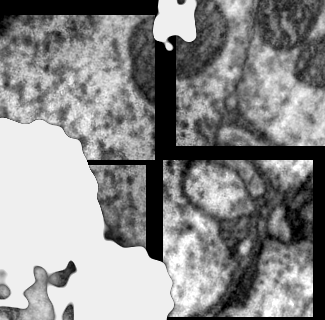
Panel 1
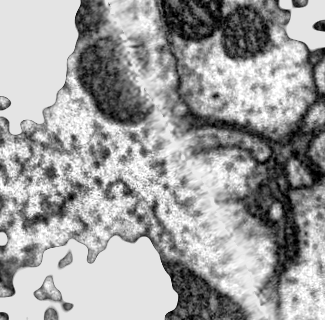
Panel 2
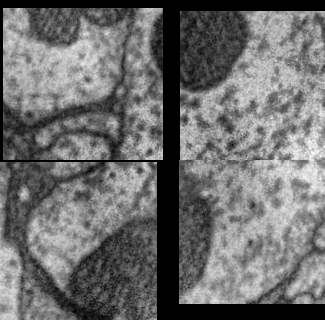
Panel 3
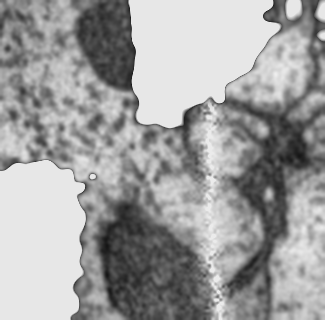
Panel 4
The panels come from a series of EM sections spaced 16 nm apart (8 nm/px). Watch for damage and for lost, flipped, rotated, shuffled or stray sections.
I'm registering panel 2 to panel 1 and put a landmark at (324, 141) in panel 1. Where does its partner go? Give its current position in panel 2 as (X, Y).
(283, 101)

